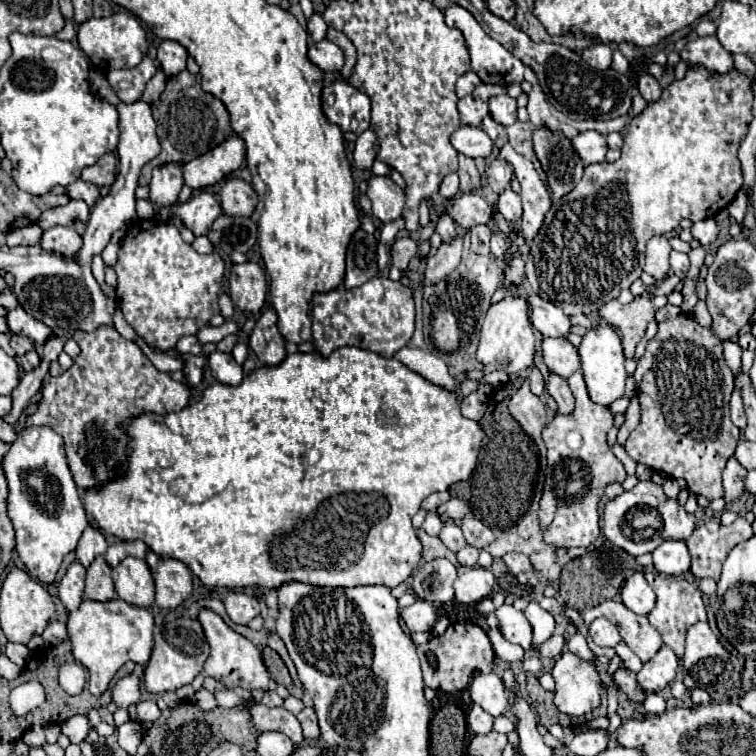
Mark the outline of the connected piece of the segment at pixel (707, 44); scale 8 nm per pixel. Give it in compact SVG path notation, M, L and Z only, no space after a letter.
M715 35L689 39L679 55L681 61L687 63L687 69L693 69L695 65L705 67L709 73L729 73L735 69L733 55L721 47Z

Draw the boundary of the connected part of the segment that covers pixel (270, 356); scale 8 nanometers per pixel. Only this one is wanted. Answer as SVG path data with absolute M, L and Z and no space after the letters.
M267 309L259 317L249 337L249 347L263 365L279 365L285 359L285 339L277 327L277 313L273 309Z

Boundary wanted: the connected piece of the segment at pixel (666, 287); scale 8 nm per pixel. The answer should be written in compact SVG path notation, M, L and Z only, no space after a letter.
M672 272L661 282L660 286L656 288L655 292L650 295L651 299L658 295L670 294L676 285L680 282L680 279Z

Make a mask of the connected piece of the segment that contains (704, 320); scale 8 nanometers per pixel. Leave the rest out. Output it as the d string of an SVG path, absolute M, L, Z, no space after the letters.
M699 301L699 303L693 307L691 317L693 317L701 327L711 329L711 315L709 315L709 311L707 311L707 307L705 307L705 301Z

